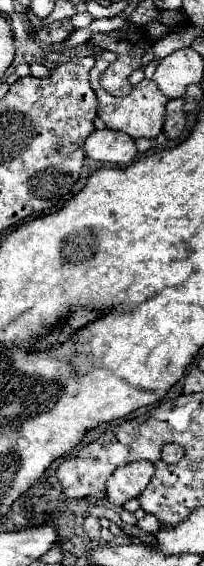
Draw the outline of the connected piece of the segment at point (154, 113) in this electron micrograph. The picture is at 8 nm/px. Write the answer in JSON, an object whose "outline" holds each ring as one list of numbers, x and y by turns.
{"outline":[[111,51,102,52,96,56,96,64,90,70,90,86,98,98,98,116,104,120,104,124,110,130,120,130,126,132,132,138,156,138,162,132,164,126,164,106,168,102,168,98,158,90,158,86,154,82,140,82,138,86,132,88,132,92,128,96,112,96,108,92,104,92,104,88,100,86,100,74,110,66,116,59,116,54]]}

